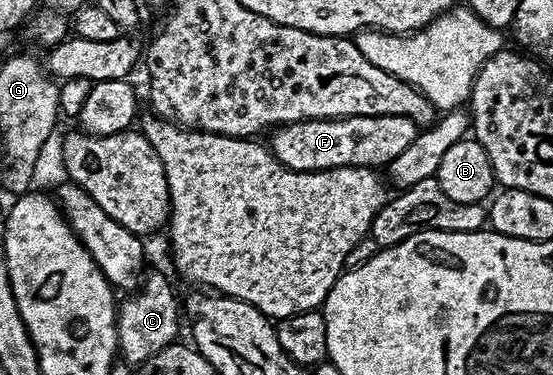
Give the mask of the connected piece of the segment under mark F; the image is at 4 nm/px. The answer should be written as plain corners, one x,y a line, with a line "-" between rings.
350,116
349,118
315,118
314,120
306,120
305,122
286,122
271,131
272,142
270,141
270,149
275,158
280,161
283,166
291,170
329,170
330,168
342,168
343,166
366,166
369,168
384,168
389,162
394,160
394,156
402,156
405,148
410,148
410,144
416,138
418,127
414,125
408,118
402,116

